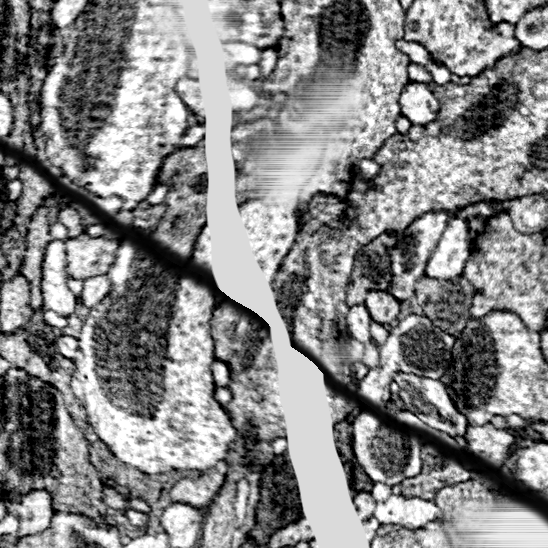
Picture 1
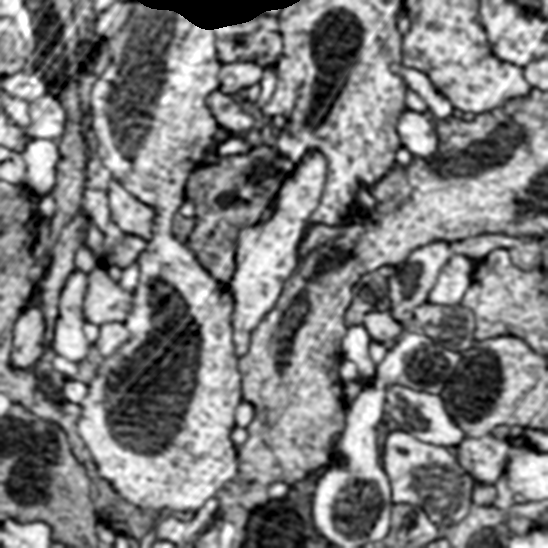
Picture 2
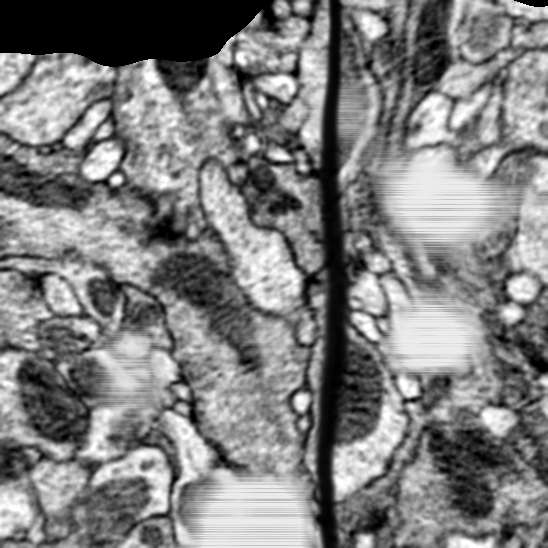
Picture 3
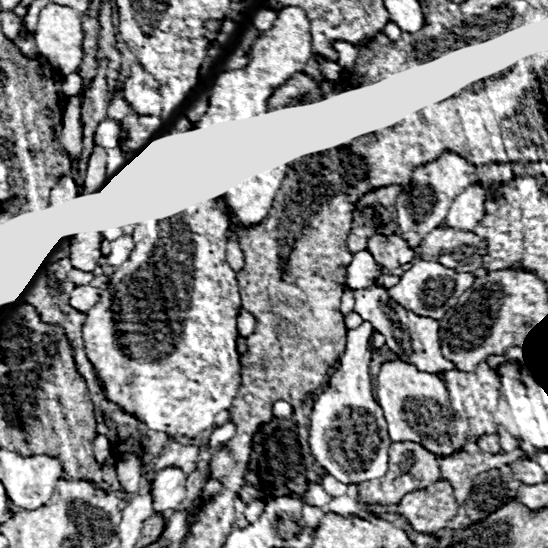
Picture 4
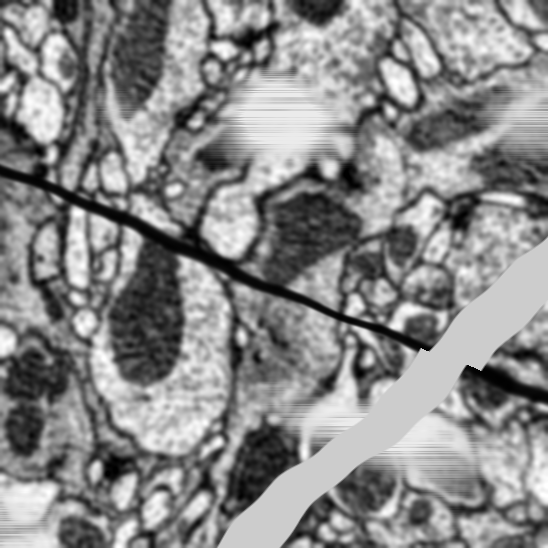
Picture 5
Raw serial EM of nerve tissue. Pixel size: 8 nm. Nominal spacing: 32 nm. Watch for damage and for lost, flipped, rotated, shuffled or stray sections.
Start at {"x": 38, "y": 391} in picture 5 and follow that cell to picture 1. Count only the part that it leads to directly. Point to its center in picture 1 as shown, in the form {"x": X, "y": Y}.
{"x": 24, "y": 427}

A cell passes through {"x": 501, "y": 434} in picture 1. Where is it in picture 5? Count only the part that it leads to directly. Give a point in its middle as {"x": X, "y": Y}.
{"x": 502, "y": 458}

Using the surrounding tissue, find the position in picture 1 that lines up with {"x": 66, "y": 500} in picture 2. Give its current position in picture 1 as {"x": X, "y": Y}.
{"x": 67, "y": 465}

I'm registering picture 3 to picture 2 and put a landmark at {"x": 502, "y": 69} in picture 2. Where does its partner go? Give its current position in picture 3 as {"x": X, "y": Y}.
{"x": 11, "y": 103}

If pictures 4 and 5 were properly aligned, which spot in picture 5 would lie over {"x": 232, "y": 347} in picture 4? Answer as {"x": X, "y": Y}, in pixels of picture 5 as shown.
{"x": 227, "y": 361}

